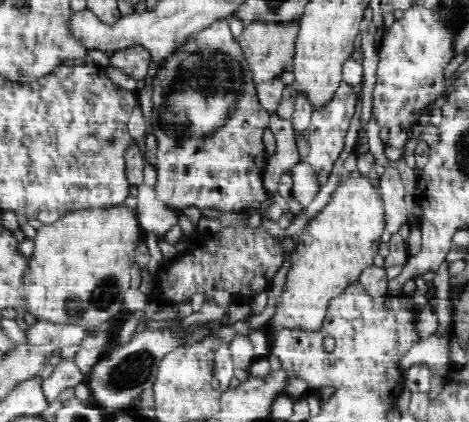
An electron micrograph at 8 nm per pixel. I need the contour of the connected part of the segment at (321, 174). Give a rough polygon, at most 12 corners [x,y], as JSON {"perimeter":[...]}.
{"perimeter":[[342,79],[293,128],[298,163],[328,186],[356,116],[358,87]]}

